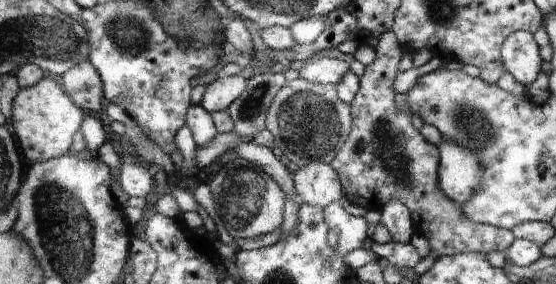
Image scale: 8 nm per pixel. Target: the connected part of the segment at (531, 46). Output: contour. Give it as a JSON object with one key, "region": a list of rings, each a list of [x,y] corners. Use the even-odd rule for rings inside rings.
{"region":[[[526,29],[514,31],[505,40],[501,48],[502,61],[506,71],[522,85],[528,88],[540,73],[540,47],[533,34]]]}

